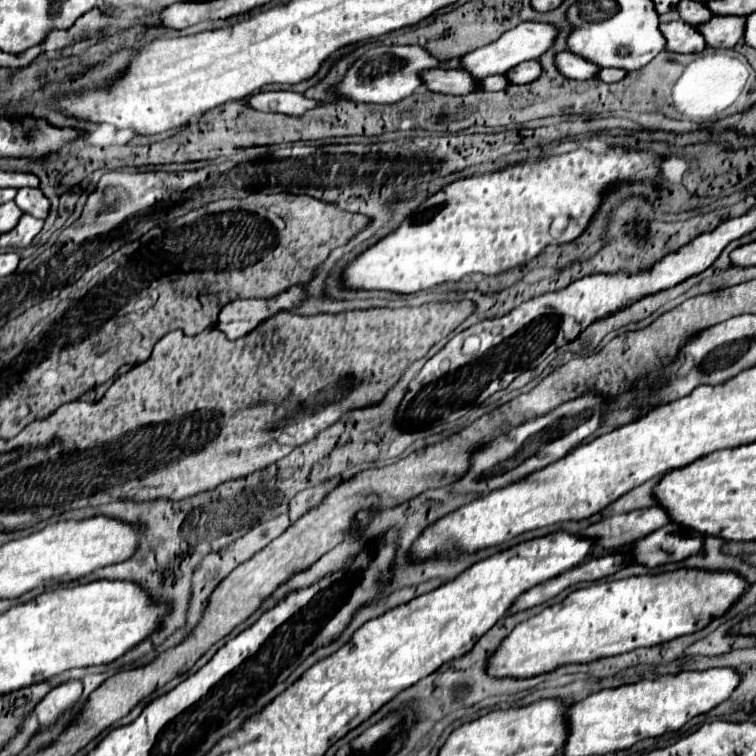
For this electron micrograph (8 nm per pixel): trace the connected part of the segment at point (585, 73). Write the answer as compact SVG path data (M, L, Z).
M568 50L558 52L558 54L554 56L554 62L556 62L556 68L560 70L560 74L564 74L564 78L590 80L590 78L598 72L598 66L586 62L586 60L580 58L580 56L574 56L574 54L568 52Z

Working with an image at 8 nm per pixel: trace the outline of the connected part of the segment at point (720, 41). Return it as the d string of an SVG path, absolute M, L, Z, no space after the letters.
M712 16L708 22L696 26L704 36L706 46L712 48L734 48L744 34L744 16Z

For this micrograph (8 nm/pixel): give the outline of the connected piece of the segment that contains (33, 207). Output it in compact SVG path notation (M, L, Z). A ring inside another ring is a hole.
M20 188L16 198L14 198L16 206L26 212L26 214L32 214L36 218L46 218L48 210L50 210L50 202L48 198L42 194L40 188Z

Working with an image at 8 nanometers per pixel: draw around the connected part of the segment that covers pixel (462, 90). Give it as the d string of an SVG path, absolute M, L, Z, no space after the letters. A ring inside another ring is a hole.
M424 70L424 88L442 94L470 94L478 90L478 80L474 80L464 70Z

